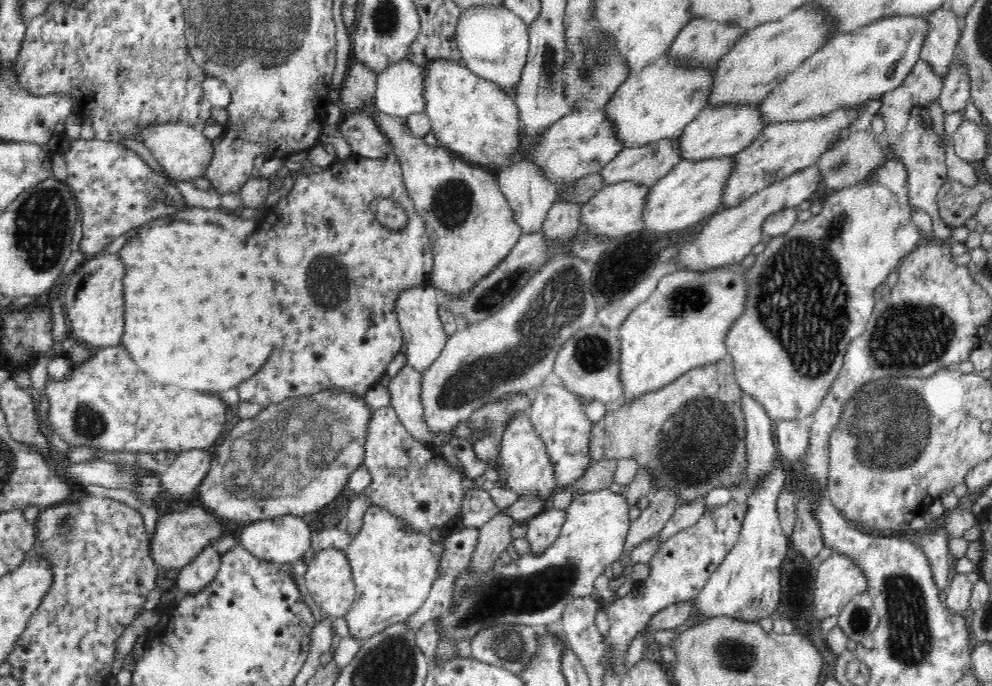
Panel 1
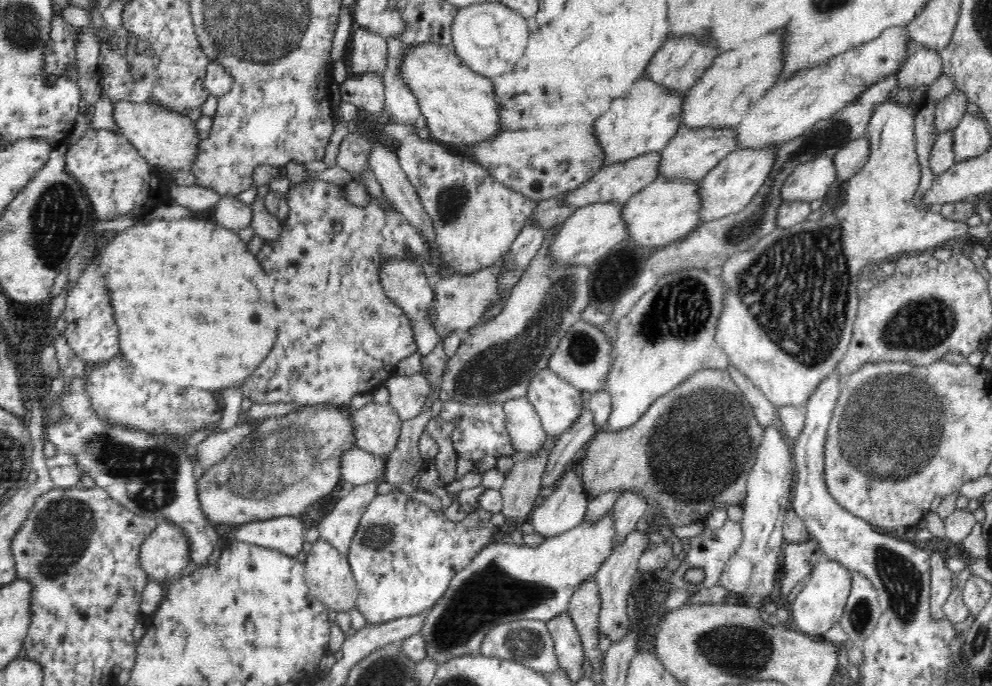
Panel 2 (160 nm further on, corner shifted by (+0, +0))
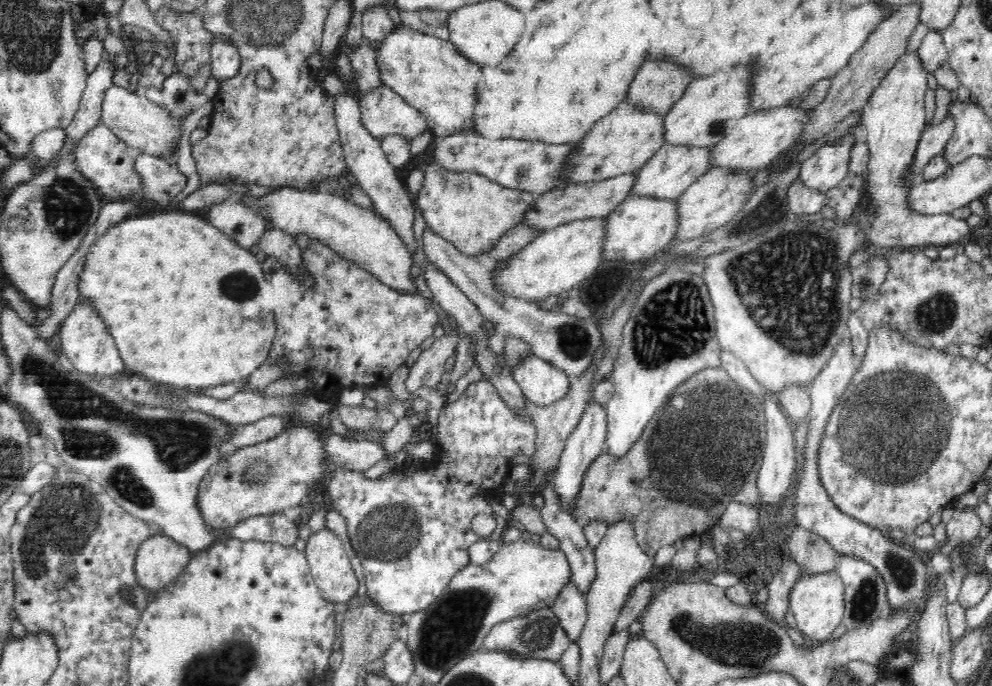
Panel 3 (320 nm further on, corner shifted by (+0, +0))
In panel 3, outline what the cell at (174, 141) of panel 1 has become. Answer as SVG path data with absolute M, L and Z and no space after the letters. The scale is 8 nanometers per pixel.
M113 84L105 92L101 117L105 126L108 126L120 141L124 141L131 151L156 156L173 163L178 159L178 141L182 136L181 127L185 118L172 115L166 107L148 100L145 96L139 96L130 89Z

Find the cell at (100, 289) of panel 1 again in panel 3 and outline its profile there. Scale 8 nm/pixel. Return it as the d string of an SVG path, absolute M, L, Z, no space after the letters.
M79 297L64 322L59 325L56 338L57 347L70 359L79 373L96 378L118 374L121 370L126 370L119 350L112 336L108 334L104 322L88 306L86 300L88 300L86 297Z

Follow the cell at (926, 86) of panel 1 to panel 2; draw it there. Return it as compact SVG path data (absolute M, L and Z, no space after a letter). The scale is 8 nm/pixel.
M916 49L908 56L900 72L896 74L896 87L915 90L918 86L930 86L936 78L944 74L941 53L932 52L932 49Z

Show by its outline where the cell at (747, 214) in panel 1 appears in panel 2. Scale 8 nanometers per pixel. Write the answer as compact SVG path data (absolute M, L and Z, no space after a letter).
M820 156L820 158L801 163L796 166L792 174L788 174L785 184L782 186L780 194L778 194L778 199L786 205L791 202L811 203L814 200L822 200L822 198L826 199L827 193L833 187L833 182L835 180L838 180L838 178L836 176L833 158Z

